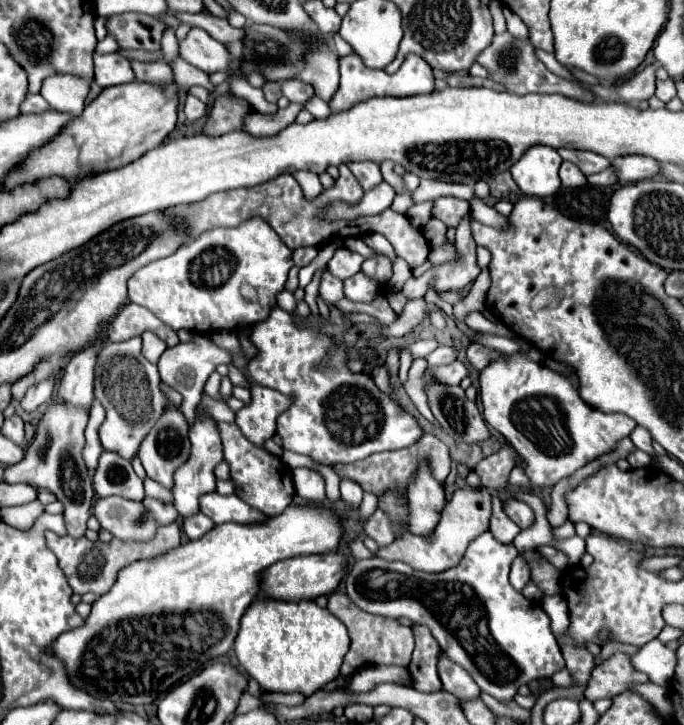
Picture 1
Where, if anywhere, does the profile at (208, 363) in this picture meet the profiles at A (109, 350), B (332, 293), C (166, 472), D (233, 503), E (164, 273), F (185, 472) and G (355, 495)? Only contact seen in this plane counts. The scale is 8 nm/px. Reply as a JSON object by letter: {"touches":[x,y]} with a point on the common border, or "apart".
{"A":{"touches":[159,374]},"B":"apart","C":{"touches":[184,417]},"D":"apart","E":{"touches":[200,333]},"F":{"touches":[194,421]},"G":"apart"}

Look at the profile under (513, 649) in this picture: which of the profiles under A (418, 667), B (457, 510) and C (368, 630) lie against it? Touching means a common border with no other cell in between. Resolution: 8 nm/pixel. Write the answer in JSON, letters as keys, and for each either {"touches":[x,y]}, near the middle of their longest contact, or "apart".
{"A":{"touches":[431,636]},"B":{"touches":[428,571]},"C":{"touches":[368,611]}}

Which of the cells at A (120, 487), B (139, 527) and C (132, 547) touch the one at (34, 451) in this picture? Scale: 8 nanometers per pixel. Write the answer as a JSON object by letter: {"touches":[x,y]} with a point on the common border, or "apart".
{"A":{"touches":[92,484]},"B":{"touches":[92,504]},"C":{"touches":[73,537]}}

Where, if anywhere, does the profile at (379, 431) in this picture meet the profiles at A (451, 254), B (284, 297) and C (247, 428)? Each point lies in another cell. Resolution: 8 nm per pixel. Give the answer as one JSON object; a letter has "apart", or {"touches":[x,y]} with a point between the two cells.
{"A":"apart","B":{"touches":[284,309]},"C":{"touches":[281,393]}}

